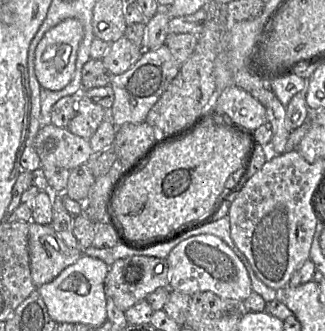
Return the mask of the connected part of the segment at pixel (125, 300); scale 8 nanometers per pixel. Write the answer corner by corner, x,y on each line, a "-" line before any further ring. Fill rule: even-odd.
139,255
121,258
121,259
116,260
109,267
109,271
108,271
107,276
105,278
106,302
107,302
107,298
111,298
114,301
115,305
119,309
121,309
122,311
125,312
127,309
129,309
130,307
132,307
136,303
138,303
142,300
146,300
146,298
149,294
151,294
152,292
154,292
156,289
158,289
160,287
169,287
169,265
168,265
167,259
162,259
162,258
152,257
152,256
139,256

